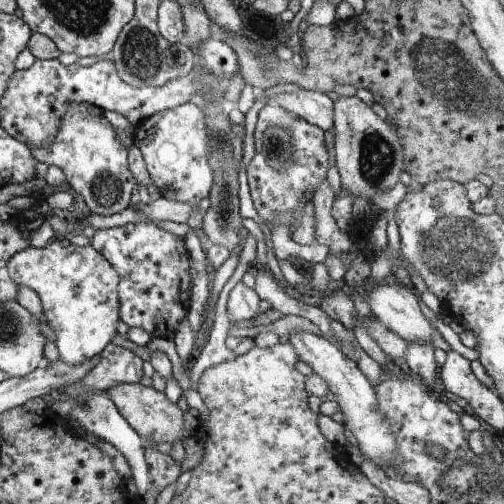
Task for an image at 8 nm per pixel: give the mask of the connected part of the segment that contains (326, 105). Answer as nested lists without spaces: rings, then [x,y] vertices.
[[[309,89],[296,90],[296,92],[282,92],[270,98],[270,103],[276,104],[292,114],[302,117],[310,124],[316,124],[324,131],[334,131],[335,103],[320,91]]]

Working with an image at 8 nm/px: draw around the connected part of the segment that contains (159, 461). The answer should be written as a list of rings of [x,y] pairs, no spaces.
[[[145,441],[147,463],[150,465],[151,481],[158,492],[176,483],[180,476],[180,466],[170,457],[156,450],[155,444]]]

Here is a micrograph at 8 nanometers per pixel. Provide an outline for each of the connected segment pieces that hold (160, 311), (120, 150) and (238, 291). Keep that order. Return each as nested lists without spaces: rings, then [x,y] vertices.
[[[142,221],[98,229],[91,239],[94,248],[119,272],[121,320],[129,327],[143,328],[151,338],[174,339],[175,328],[186,317],[186,308],[190,306],[192,277],[188,274],[190,266],[184,238],[178,238],[156,223]]]
[[[88,103],[72,106],[61,120],[59,134],[50,147],[28,146],[32,148],[32,155],[36,157],[37,161],[46,162],[49,165],[55,164],[62,169],[67,183],[82,196],[92,214],[110,216],[128,208],[128,202],[130,202],[130,198],[133,198],[132,188],[134,188],[134,176],[128,170],[129,152],[127,146],[116,137],[116,130],[108,122],[108,118],[102,114],[100,107]]]
[[[240,281],[230,291],[226,304],[228,316],[238,323],[254,319],[261,314],[259,302],[260,298],[256,291]]]

